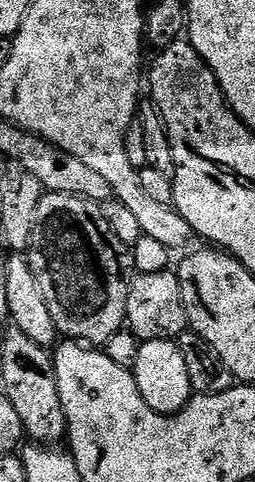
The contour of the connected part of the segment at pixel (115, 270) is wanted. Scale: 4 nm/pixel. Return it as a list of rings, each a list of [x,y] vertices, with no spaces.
[[[55,191],[43,194],[36,209],[36,225],[32,229],[28,258],[32,273],[36,273],[36,281],[40,281],[40,290],[48,301],[52,321],[58,326],[59,336],[86,345],[104,345],[112,333],[123,330],[131,280],[126,270],[129,272],[132,267],[132,251],[122,244],[116,233],[112,233],[112,225],[104,221],[99,204],[80,195]]]

